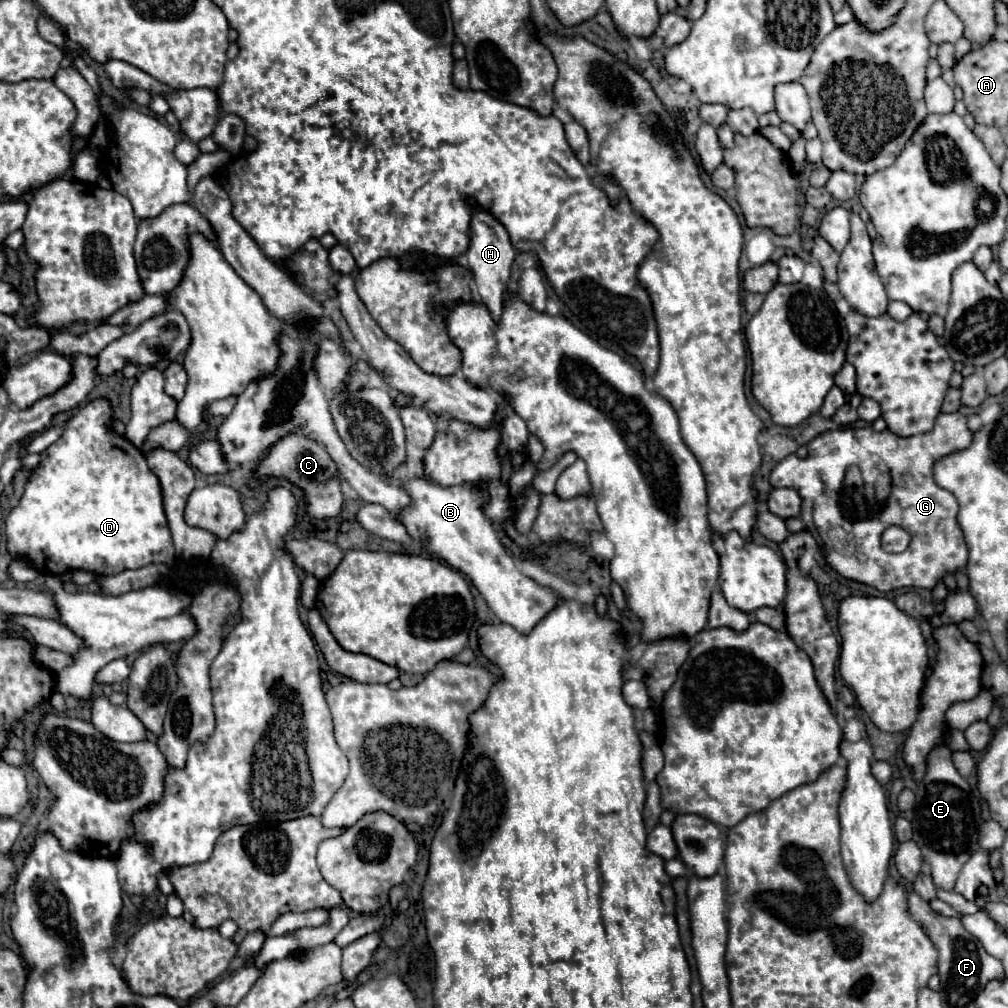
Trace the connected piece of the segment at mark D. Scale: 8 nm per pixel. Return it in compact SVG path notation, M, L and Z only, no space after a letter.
M95 398L71 416L57 442L41 452L39 466L31 472L19 504L5 520L7 550L41 574L61 576L71 570L87 570L97 576L113 576L149 564L171 564L175 548L167 526L159 478L149 470L145 454L125 436L113 432L113 408L107 398Z

